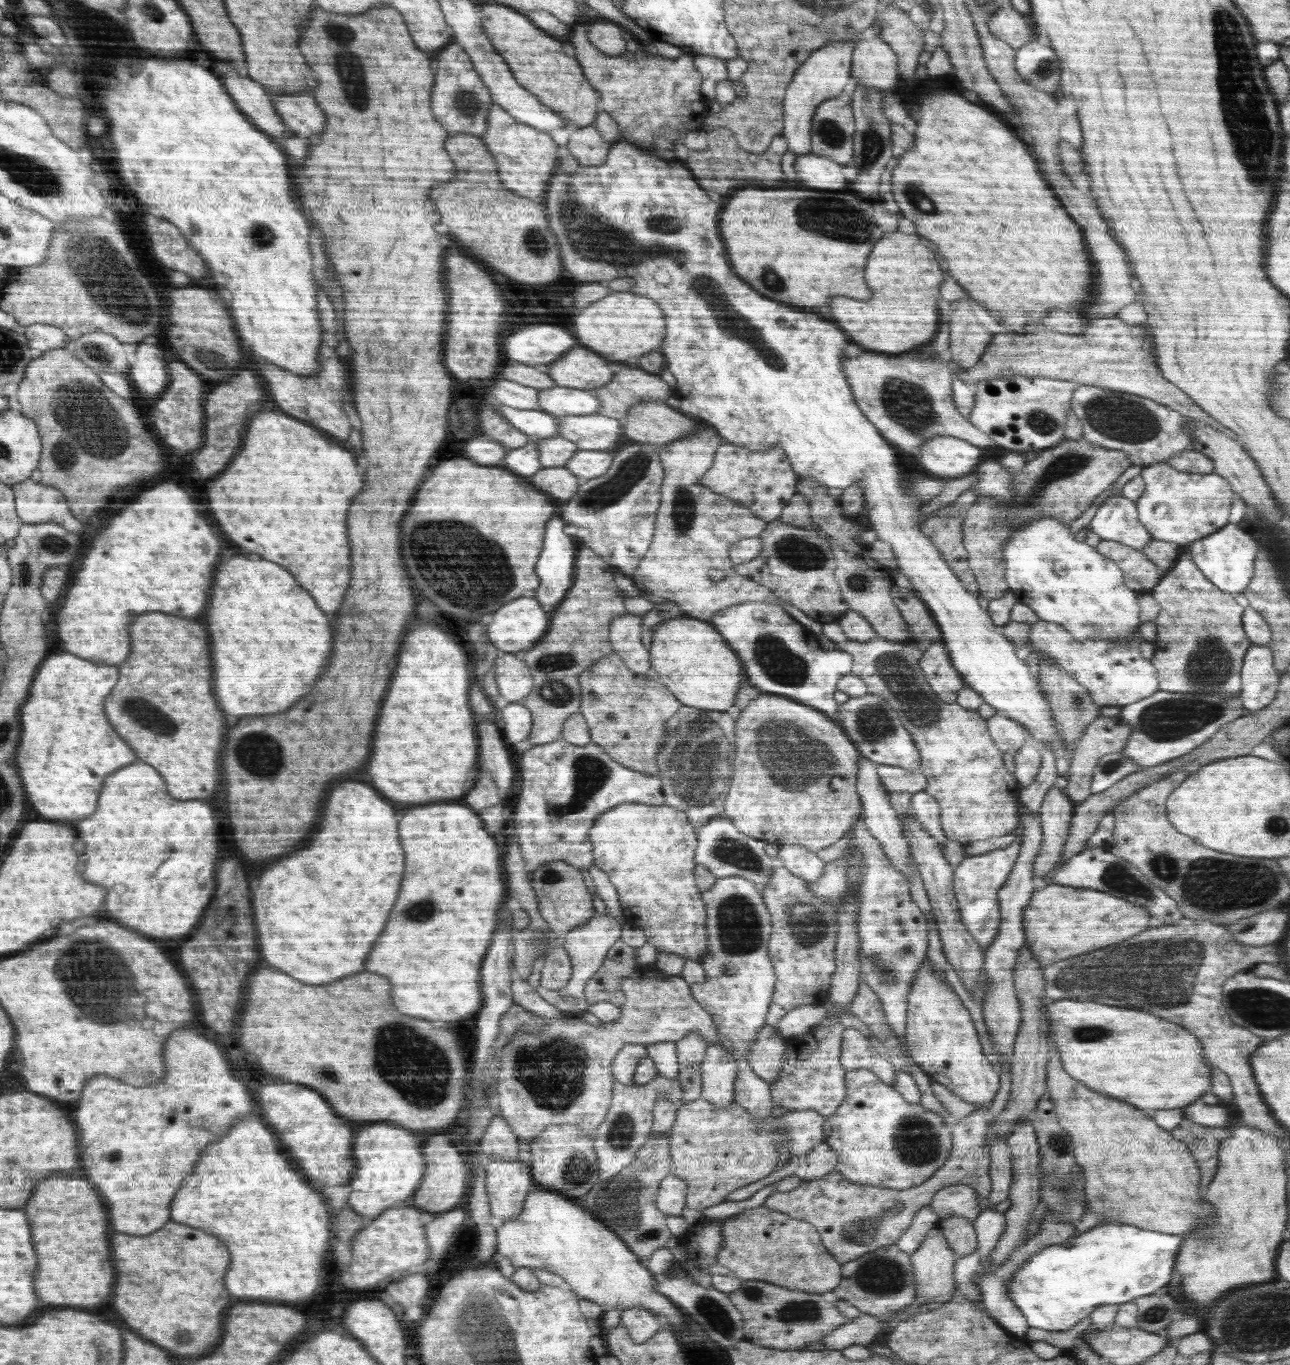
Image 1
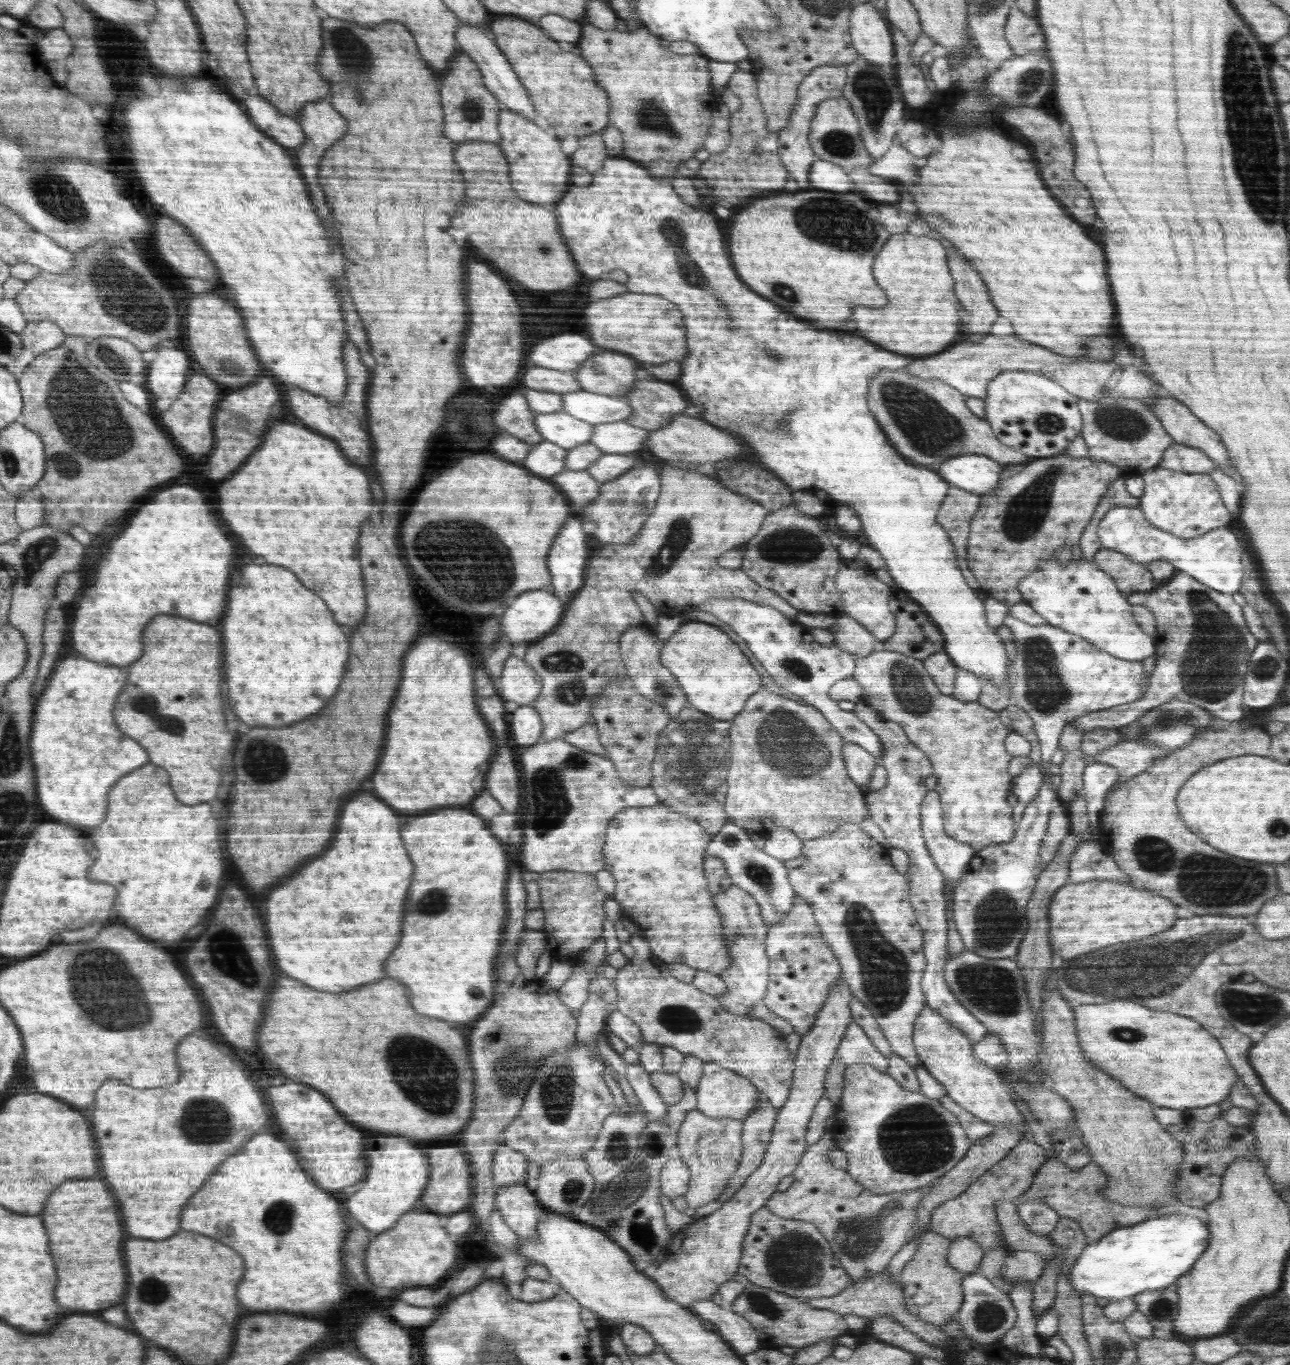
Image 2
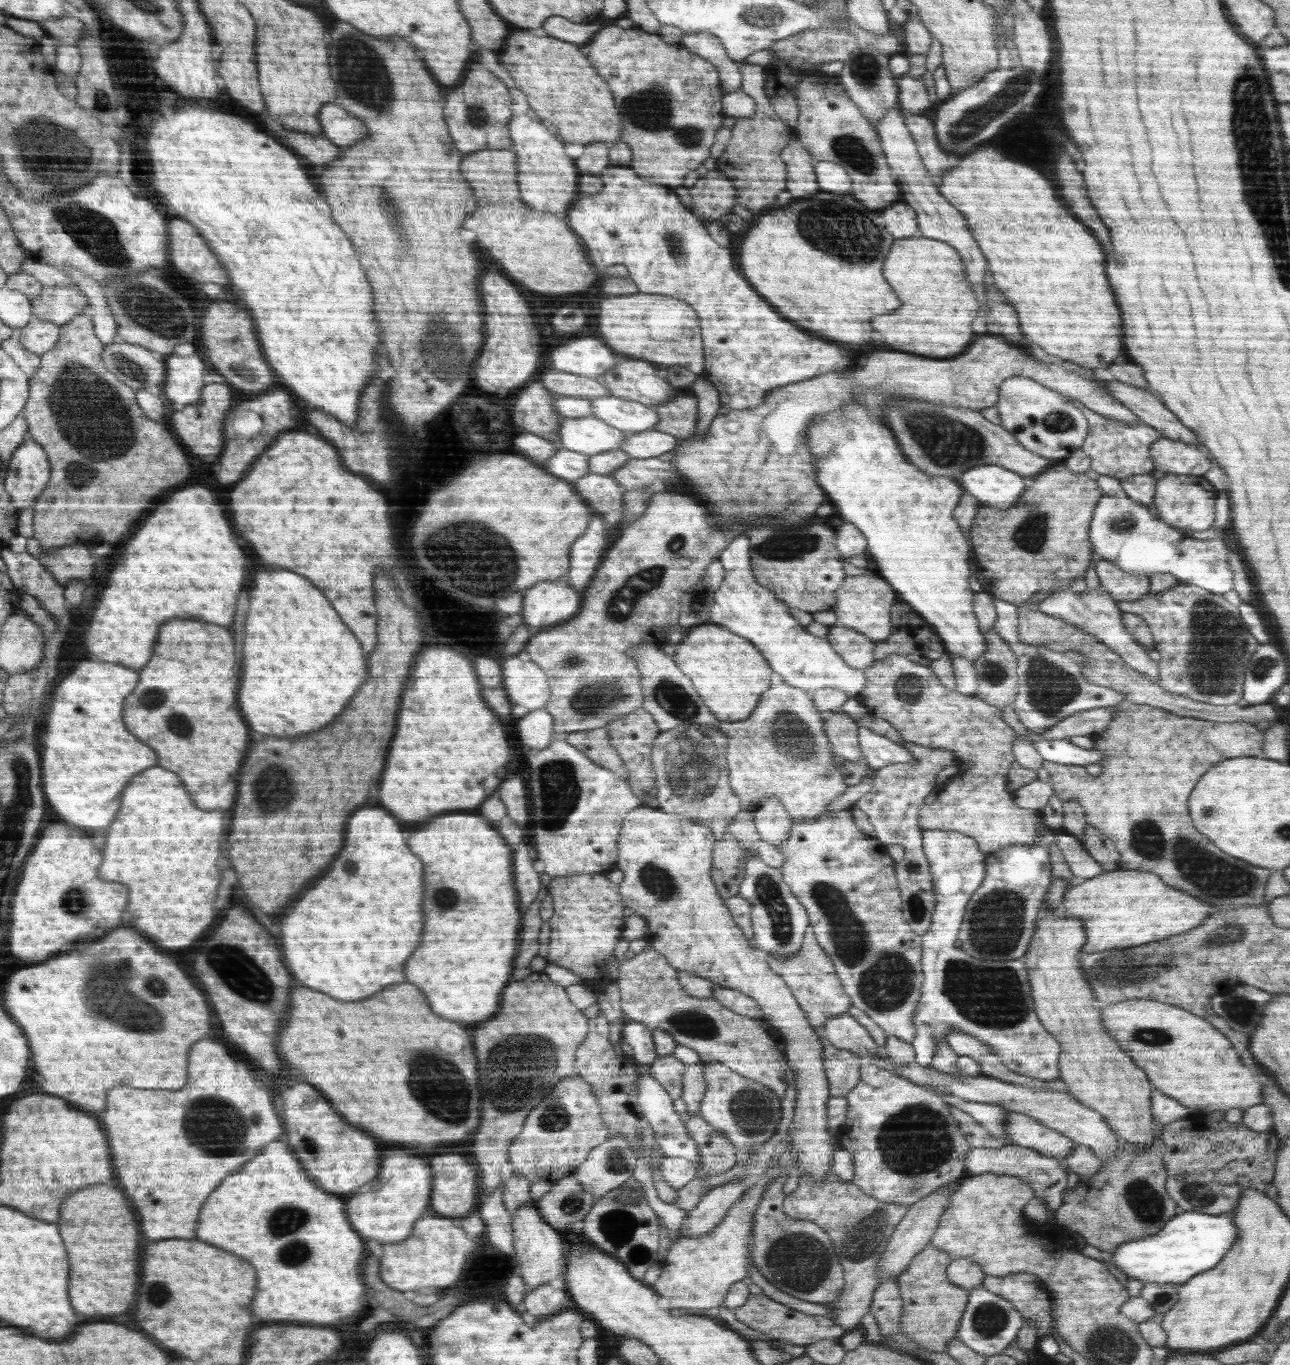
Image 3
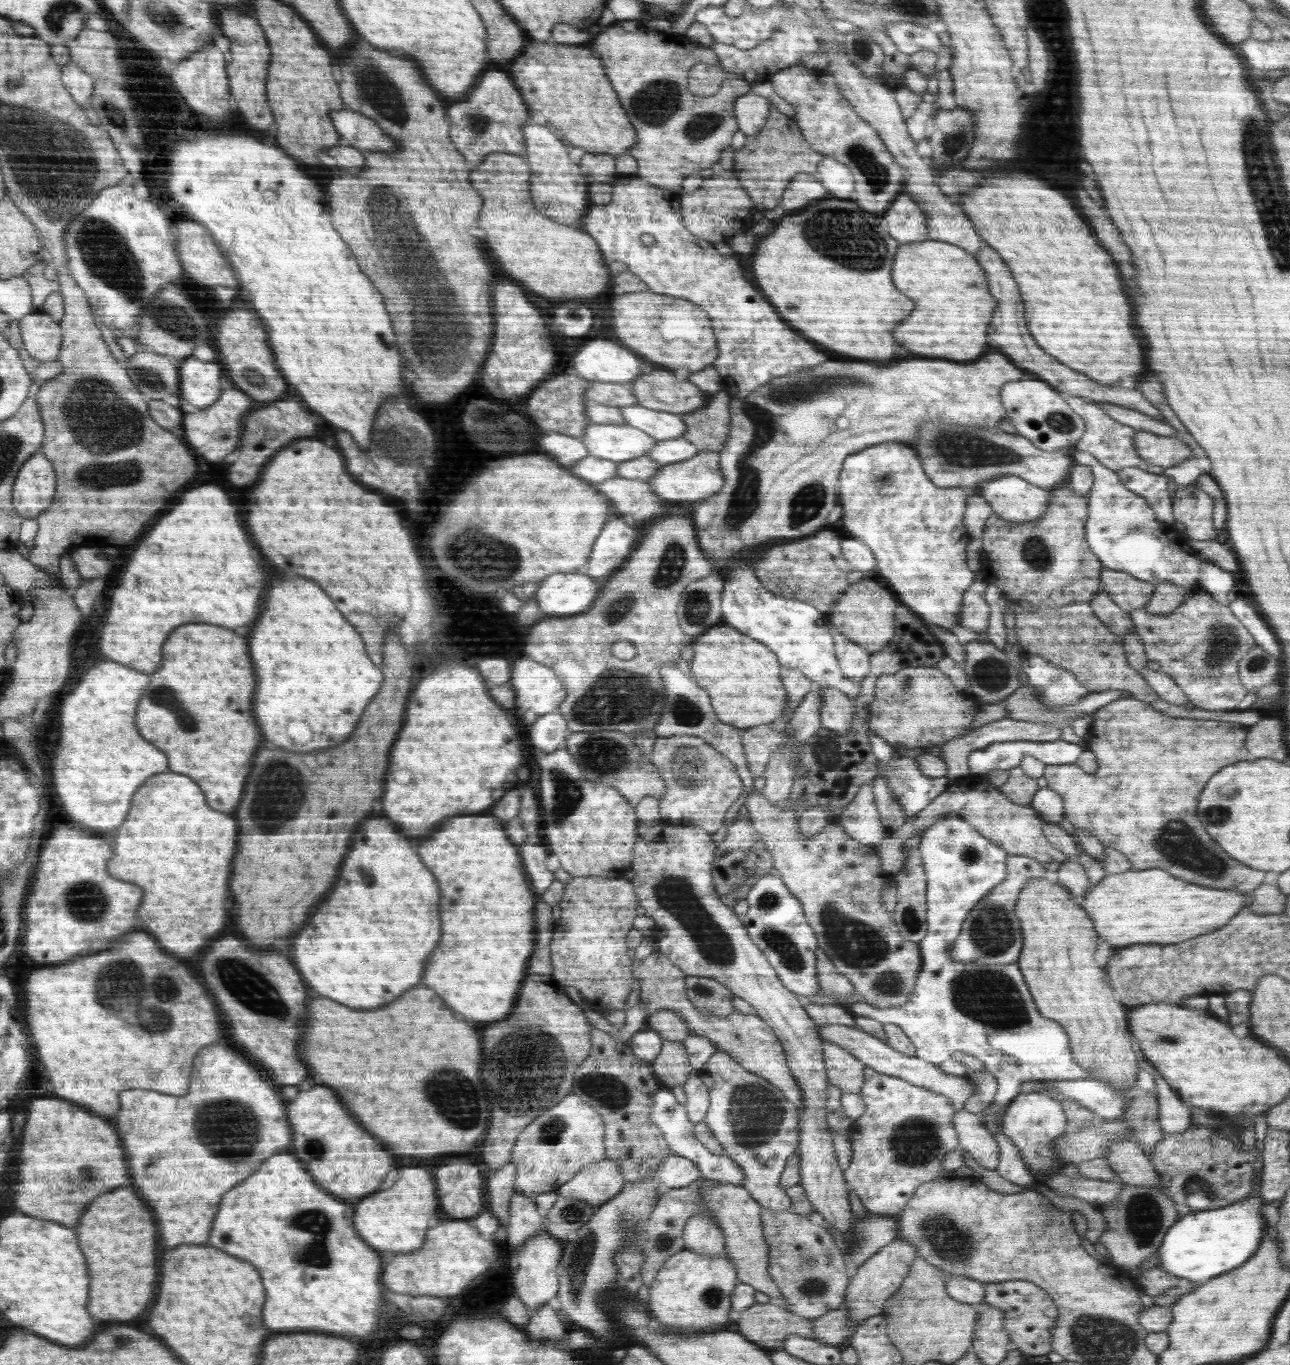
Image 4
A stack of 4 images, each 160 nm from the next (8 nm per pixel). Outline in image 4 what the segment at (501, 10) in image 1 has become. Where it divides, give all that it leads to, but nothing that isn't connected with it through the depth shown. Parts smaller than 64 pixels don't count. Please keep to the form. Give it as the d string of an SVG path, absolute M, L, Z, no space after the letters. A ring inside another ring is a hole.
M530 40L514 59L509 73L521 93L526 94L530 112L542 115L547 124L561 130L562 137L570 144L586 152L618 156L636 144L637 136L602 66L602 61L594 58L588 47Z

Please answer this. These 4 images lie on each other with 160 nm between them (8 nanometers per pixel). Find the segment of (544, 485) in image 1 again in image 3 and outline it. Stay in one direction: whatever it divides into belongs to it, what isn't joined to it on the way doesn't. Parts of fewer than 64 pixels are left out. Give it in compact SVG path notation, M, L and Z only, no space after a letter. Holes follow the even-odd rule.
M588 473L573 480L572 485L589 506L602 515L623 510L623 494L626 489L618 486L611 475Z

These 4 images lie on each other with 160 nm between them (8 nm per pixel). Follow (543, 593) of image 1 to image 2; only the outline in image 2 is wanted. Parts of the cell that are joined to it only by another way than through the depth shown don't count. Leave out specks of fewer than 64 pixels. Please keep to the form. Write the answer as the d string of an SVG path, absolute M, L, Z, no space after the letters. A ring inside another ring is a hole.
M570 520L562 526L562 534L558 534L558 542L554 542L554 550L550 554L550 574L554 582L549 590L557 596L568 596L576 592L584 580L586 562L592 556L592 548L588 548L590 538L582 532L580 520Z

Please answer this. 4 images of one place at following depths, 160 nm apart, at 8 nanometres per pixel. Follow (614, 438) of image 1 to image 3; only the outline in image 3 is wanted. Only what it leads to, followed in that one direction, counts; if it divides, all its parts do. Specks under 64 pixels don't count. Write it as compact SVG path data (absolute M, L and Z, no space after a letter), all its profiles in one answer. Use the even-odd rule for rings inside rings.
M658 429L644 432L628 433L625 441L619 446L629 458L665 458L675 449L679 439Z

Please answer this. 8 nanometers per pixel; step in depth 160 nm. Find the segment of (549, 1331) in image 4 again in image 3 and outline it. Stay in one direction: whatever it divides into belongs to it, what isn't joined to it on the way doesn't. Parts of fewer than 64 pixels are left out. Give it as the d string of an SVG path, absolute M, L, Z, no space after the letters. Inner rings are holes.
M548 1283L534 1287L527 1291L524 1297L524 1306L530 1314L537 1319L556 1314L560 1309L567 1308L564 1306L567 1292L562 1289L554 1289Z

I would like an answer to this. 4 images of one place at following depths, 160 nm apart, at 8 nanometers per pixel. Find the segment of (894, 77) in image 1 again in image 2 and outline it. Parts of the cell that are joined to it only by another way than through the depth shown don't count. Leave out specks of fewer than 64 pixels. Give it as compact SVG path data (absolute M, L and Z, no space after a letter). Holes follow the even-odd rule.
M874 2L859 5L852 12L852 38L857 54L868 62L884 67L894 56L888 24L874 8Z

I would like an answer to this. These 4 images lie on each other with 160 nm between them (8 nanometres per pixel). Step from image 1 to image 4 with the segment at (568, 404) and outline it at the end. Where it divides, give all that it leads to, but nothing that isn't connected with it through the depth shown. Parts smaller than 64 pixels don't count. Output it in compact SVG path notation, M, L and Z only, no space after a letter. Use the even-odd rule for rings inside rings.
M645 406L620 407L626 424L643 430L656 440L668 440L683 437L685 424L679 414L652 410Z

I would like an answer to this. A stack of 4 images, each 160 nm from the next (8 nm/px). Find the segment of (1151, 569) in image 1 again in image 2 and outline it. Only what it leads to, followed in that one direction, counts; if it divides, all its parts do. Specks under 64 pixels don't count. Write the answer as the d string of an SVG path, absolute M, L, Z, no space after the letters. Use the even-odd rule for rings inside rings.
M1100 549L1093 558L1094 564L1114 579L1118 590L1125 595L1152 591L1157 583L1152 573L1143 564L1132 562L1116 550Z

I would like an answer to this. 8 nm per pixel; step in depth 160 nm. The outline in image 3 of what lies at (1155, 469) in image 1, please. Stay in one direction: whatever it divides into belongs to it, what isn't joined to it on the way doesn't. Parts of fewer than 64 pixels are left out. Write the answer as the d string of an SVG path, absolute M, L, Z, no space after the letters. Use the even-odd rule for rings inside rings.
M1167 473L1156 483L1156 494L1153 500L1156 516L1168 525L1202 531L1212 527L1215 522L1215 501L1218 493L1204 476L1179 475Z

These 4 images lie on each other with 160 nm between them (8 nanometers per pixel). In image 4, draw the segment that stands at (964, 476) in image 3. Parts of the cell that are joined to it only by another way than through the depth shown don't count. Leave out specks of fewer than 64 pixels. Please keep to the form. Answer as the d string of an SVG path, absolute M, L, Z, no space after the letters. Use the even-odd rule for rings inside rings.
M1006 475L996 477L980 484L981 495L993 507L993 515L1010 522L1035 521L1046 514L1051 489L1045 489L1028 482L1026 479Z

